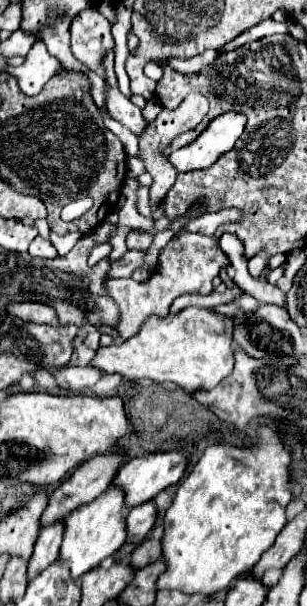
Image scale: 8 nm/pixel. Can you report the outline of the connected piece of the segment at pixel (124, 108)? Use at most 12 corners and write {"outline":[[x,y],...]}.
{"outline":[[113,54],[105,56],[107,108],[137,138],[149,126],[117,88]]}

